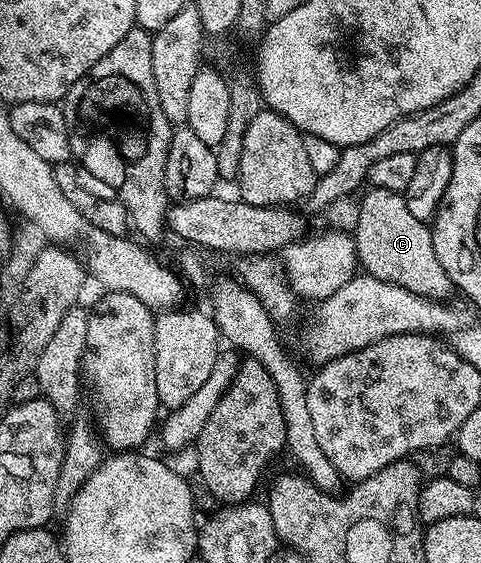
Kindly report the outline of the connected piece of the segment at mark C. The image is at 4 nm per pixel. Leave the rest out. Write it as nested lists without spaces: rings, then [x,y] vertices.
[[[371,188],[368,193],[359,204],[359,221],[353,231],[355,255],[362,271],[418,296],[446,301],[453,285],[445,266],[437,262],[431,228],[411,213],[406,195],[380,188]]]

